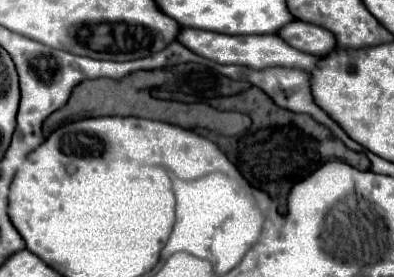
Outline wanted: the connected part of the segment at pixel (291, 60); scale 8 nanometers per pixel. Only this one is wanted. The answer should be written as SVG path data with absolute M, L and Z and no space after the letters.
M183 29L181 35L177 37L179 43L183 43L187 49L191 49L193 53L211 59L215 63L223 63L223 65L243 65L243 67L251 67L251 69L267 69L273 65L285 65L285 67L293 67L293 69L301 69L301 71L311 71L317 67L317 63L323 57L317 55L307 55L301 53L297 49L293 49L289 43L281 41L279 35L223 35L223 33L215 33L215 31L203 31L203 29Z

